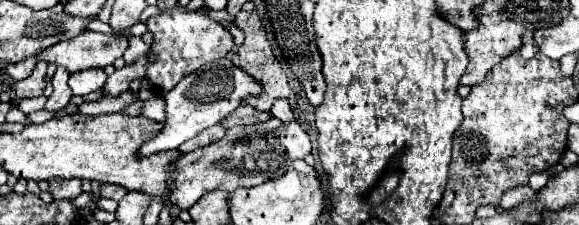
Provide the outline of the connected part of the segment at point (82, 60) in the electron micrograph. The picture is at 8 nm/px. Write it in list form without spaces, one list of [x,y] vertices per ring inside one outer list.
[[[84,33],[70,41],[56,43],[36,53],[38,61],[46,61],[52,65],[62,65],[68,71],[82,71],[90,67],[106,67],[112,65],[118,57],[124,55],[128,47],[128,39],[106,35],[106,33]]]

